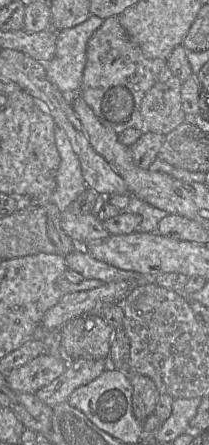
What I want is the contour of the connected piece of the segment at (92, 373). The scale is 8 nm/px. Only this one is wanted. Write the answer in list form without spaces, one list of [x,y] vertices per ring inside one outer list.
[[[67,359],[65,372],[49,385],[36,392],[36,396],[47,406],[67,402],[77,388],[87,385],[99,377],[109,367],[107,359]]]

